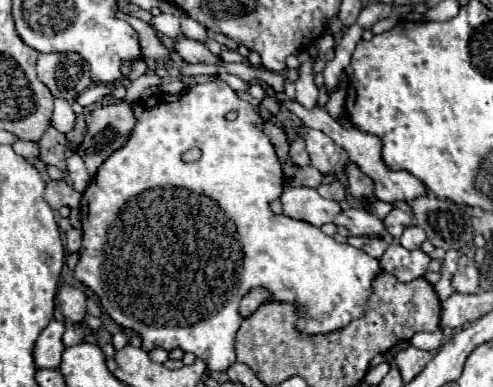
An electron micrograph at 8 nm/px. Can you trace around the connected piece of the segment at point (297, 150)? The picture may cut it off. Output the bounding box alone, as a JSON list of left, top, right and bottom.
[291,139,309,165]

